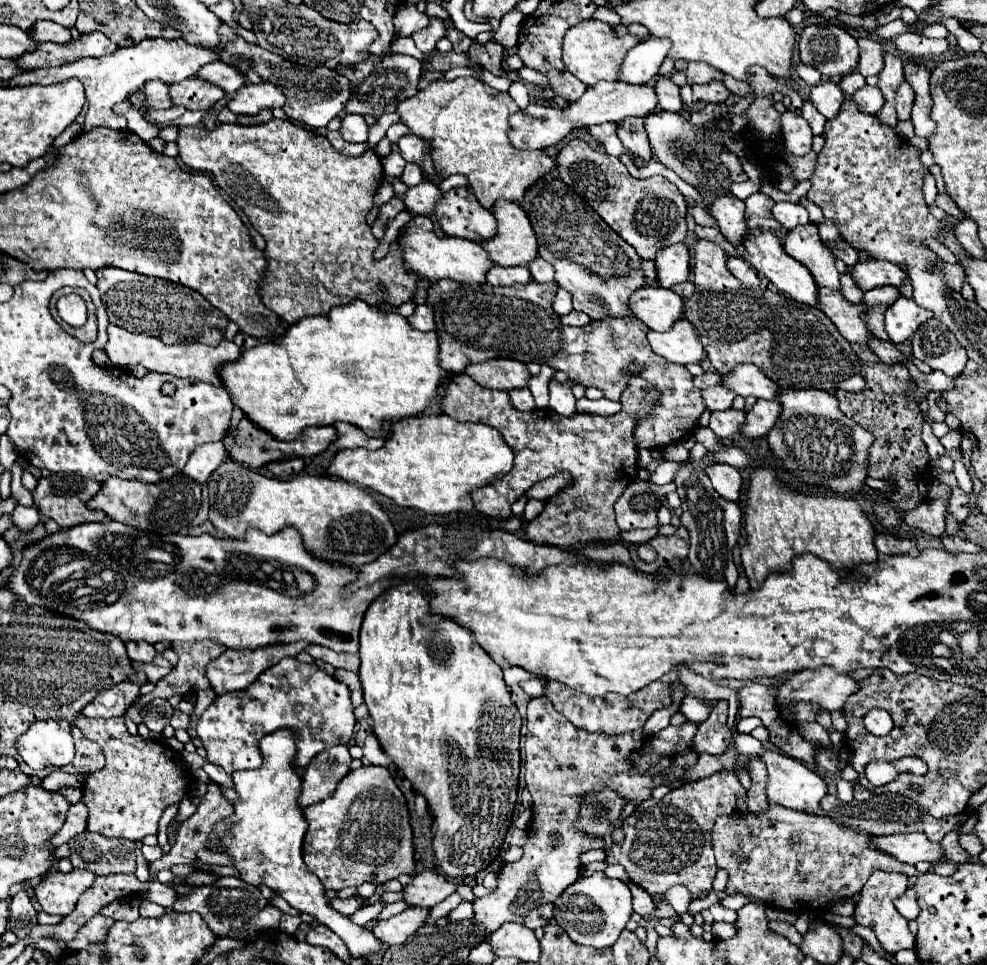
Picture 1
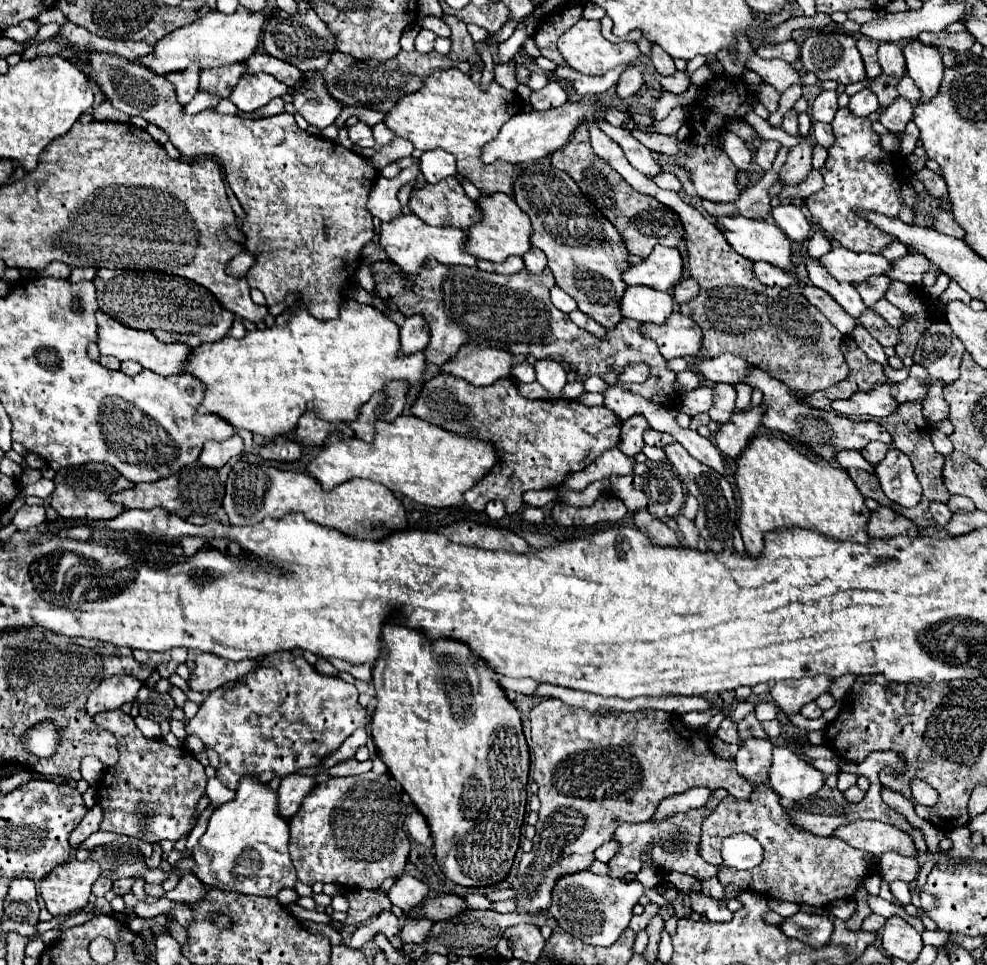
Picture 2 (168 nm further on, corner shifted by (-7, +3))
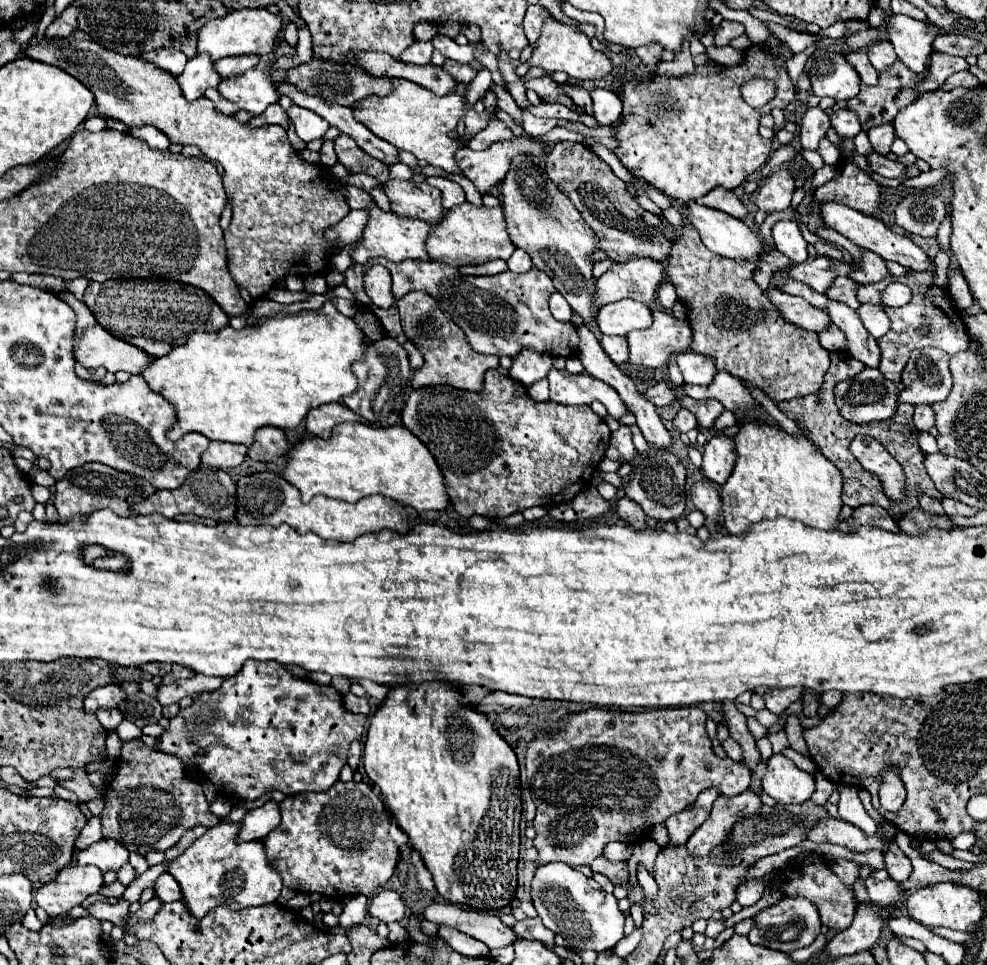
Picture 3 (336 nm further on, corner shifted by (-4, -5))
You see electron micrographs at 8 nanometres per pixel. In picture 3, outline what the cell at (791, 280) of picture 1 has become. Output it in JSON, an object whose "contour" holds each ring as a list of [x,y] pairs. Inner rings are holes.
{"contour":[[[689,201],[687,203],[687,221],[699,231],[705,247],[717,255],[731,257],[731,259],[753,259],[755,261],[759,255],[765,253],[761,235],[755,229],[749,229],[741,219],[735,219],[723,211],[711,209],[711,207],[701,205],[697,201]]]}

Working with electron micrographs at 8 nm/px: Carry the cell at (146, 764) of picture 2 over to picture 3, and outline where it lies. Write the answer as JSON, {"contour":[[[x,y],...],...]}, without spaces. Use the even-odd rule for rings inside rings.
{"contour":[[[141,739],[123,743],[117,773],[105,787],[105,809],[101,815],[103,837],[115,839],[125,849],[145,855],[149,851],[167,851],[195,825],[213,827],[219,821],[211,813],[201,785],[185,777],[181,759],[155,751]]]}

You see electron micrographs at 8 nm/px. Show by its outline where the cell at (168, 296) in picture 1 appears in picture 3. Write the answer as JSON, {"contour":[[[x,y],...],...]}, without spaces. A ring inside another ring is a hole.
{"contour":[[[169,279],[91,281],[83,301],[105,331],[133,343],[149,357],[165,355],[195,331],[219,331],[229,323],[227,313],[203,289]]]}

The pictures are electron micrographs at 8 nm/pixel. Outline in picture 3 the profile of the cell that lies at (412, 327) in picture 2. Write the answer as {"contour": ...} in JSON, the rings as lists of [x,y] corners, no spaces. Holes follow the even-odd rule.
{"contour":[[[383,337],[379,341],[373,341],[367,347],[363,359],[355,361],[351,369],[359,381],[359,387],[351,395],[345,395],[343,403],[351,411],[363,415],[369,421],[369,425],[373,425],[373,427],[395,425],[401,417],[401,409],[403,409],[405,397],[407,397],[407,383],[411,379],[411,367],[409,367],[405,349],[401,349],[401,345],[395,339]]]}

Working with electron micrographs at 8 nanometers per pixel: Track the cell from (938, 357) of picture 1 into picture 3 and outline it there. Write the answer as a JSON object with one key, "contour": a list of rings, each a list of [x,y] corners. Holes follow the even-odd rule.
{"contour":[[[933,347],[911,351],[911,357],[901,373],[901,383],[905,387],[897,397],[899,403],[933,405],[943,401],[953,387],[949,355]]]}

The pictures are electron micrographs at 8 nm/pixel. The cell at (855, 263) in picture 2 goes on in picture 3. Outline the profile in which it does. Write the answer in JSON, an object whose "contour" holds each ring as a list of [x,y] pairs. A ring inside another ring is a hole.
{"contour":[[[817,257],[813,261],[797,263],[787,269],[775,271],[771,277],[771,287],[781,287],[787,279],[795,279],[795,281],[801,281],[801,283],[809,285],[811,289],[823,293],[825,287],[829,287],[829,283],[833,281],[833,277],[847,275],[849,269],[855,269],[855,265],[853,267],[847,263],[833,265],[827,257]]]}

